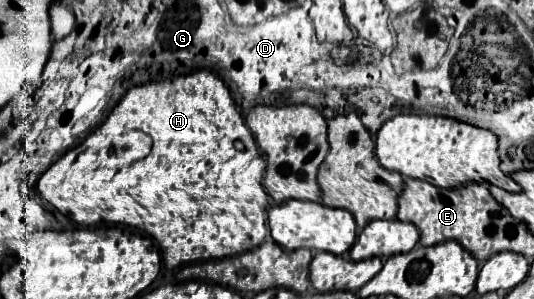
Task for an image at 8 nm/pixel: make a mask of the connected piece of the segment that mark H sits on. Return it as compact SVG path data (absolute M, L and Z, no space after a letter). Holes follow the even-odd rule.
M198 70L194 74L188 76L176 76L172 80L160 80L160 82L146 82L142 86L134 86L130 88L124 98L114 106L114 110L110 112L110 116L104 120L104 124L100 128L96 128L94 132L90 132L82 144L70 148L66 154L62 154L38 180L36 188L40 192L42 198L46 198L54 208L58 208L60 212L72 216L78 224L84 226L94 226L94 224L118 224L118 226L126 226L132 230L138 230L150 238L154 238L160 244L162 250L162 260L166 264L166 268L176 268L180 264L188 264L188 262L196 262L196 260L216 260L216 258L226 258L232 254L240 254L240 252L248 252L258 248L266 236L268 236L268 226L266 226L266 208L268 208L268 194L262 188L262 172L264 172L264 154L260 152L260 148L254 142L254 136L250 134L250 130L246 128L240 112L234 106L234 100L228 92L228 88L224 86L222 78L216 76L210 70ZM124 130L142 130L152 138L152 150L146 158L136 160L132 164L118 164L118 156L116 156L116 142L122 136Z

